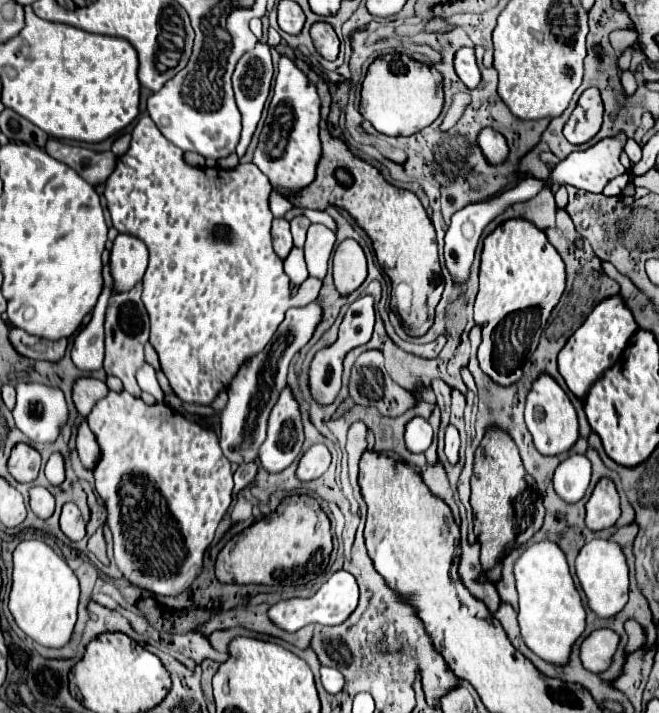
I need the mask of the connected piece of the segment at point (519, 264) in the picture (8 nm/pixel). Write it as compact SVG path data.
M513 218L497 226L487 238L481 254L479 272L479 294L475 300L475 324L483 328L483 342L477 350L477 360L481 370L497 384L509 386L521 378L521 366L529 352L539 344L539 336L547 324L551 310L557 306L565 290L565 264L557 250L549 244L547 236L523 218Z

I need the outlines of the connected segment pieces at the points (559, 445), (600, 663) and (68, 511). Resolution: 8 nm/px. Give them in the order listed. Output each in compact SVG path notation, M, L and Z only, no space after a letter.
M541 374L533 382L533 386L527 394L525 422L527 422L527 428L533 436L533 442L535 442L537 450L545 456L555 456L555 454L567 452L575 444L575 440L579 438L575 408L573 408L569 396L565 394L565 390L549 374Z
M609 628L595 630L581 644L583 666L591 672L605 672L611 666L611 658L617 650L617 644L619 644L619 634L617 632L613 632Z
M67 502L61 512L61 530L69 540L81 540L85 536L85 520L73 502Z

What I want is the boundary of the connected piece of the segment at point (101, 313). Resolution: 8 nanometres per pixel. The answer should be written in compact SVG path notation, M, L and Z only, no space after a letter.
M109 264L103 266L102 276L104 280L103 289L95 305L93 318L83 328L83 332L77 336L73 350L71 350L73 364L83 372L93 372L93 370L99 370L103 366L105 353L104 318L109 306L109 299L114 293L114 281L111 278Z

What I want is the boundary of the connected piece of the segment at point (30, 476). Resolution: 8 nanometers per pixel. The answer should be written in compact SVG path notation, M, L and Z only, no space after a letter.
M23 442L15 444L7 460L7 468L17 482L33 482L39 474L39 466L41 466L41 456L35 448Z

